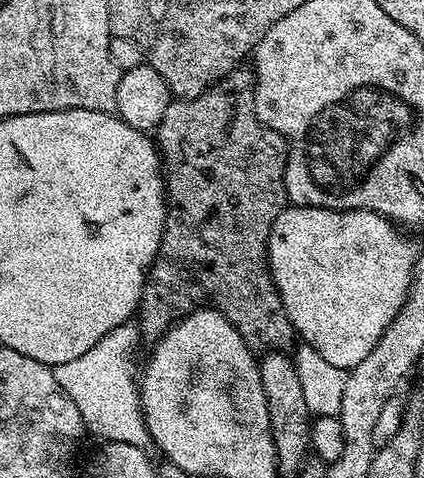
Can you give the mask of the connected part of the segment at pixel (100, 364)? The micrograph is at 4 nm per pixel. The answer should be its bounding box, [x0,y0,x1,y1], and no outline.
[53,322,147,440]

